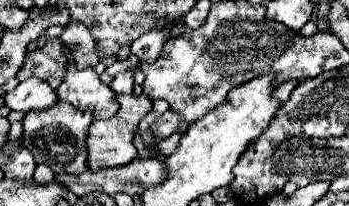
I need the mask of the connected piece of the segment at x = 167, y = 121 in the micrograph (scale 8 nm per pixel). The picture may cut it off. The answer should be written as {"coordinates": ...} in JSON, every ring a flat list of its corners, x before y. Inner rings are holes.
{"coordinates":[[168,110,168,112,164,112,164,114,152,124,152,130,154,130,156,136,168,138,170,134,180,132,180,122,182,122,182,116,180,116,178,112,174,112,174,110]]}

